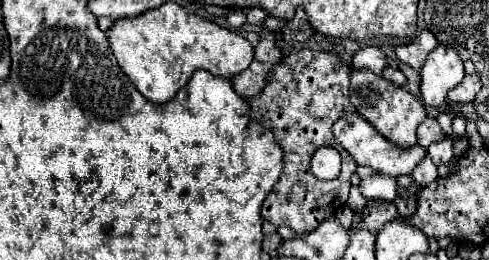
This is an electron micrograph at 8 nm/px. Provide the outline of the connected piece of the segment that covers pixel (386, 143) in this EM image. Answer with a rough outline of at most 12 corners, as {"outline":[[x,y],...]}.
{"outline":[[358,114],[332,126],[356,164],[398,178],[426,158],[398,148]]}

